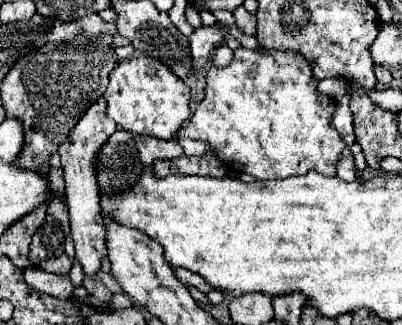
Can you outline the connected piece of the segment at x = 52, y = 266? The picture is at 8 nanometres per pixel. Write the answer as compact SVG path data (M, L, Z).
M62 254L62 256L54 258L54 260L46 260L46 262L34 264L34 266L40 268L40 270L46 270L46 272L68 272L72 262L70 262L70 258L66 254Z

